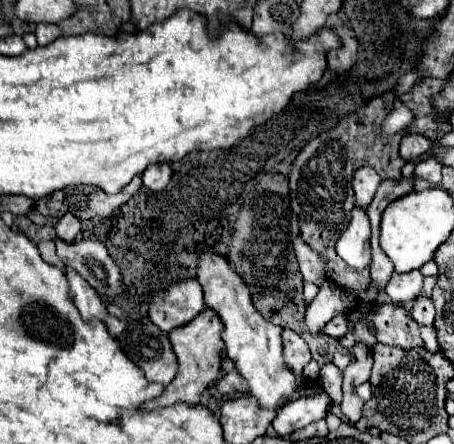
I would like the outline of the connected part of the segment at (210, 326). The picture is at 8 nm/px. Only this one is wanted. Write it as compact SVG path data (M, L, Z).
M207 308L203 310L193 322L189 322L189 326L177 328L169 332L169 340L173 346L173 352L177 354L177 362L179 362L179 370L177 376L173 378L173 382L163 390L161 396L141 404L139 410L147 412L147 410L155 410L155 408L165 408L165 406L173 406L179 402L185 404L199 404L199 398L203 394L203 390L209 386L209 382L213 382L219 376L221 370L221 356L225 354L225 346L221 342L221 320Z

